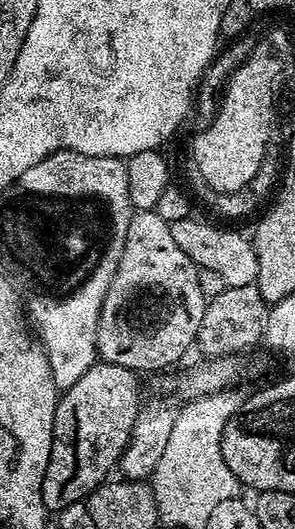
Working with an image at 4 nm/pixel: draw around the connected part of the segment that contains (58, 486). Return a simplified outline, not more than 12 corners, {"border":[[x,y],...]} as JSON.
{"border":[[97,360],[57,397],[40,495],[84,502],[117,469],[137,371]]}

